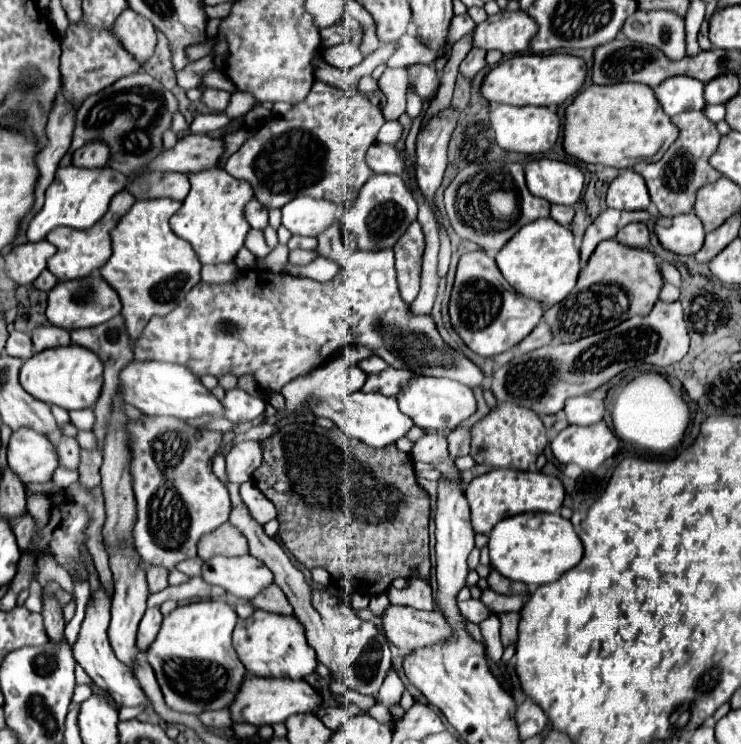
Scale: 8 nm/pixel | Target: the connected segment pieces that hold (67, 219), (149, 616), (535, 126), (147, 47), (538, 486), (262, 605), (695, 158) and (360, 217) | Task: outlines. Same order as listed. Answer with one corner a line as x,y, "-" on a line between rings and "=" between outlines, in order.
64,167
56,171
52,185
46,189
46,203
36,213
32,223
28,225
28,241
42,241
56,227
72,227
72,229
90,229
98,219
104,217
110,199
122,191
126,185
126,177
118,171
108,171
108,167
100,171
80,171
80,167
=
146,609
144,617
140,621
140,627
138,627
138,637
136,637
136,647
138,647
140,653
146,653
150,649
160,627
162,627
160,609
=
496,105
492,109
492,127
496,131
496,143
506,151
536,155
550,151
560,137
560,117
548,107
514,107
514,105
=
130,7
124,9
122,15
116,19
114,31
118,39
124,43
124,47
136,57
136,61
144,63
154,53
156,45
154,25
148,23
146,17
138,15
=
492,469
476,477
466,487
466,499
472,511
472,527
476,533
488,535
492,527
504,517
520,515
526,511
558,513
564,501
564,485
558,477
542,471
516,471
516,469
=
268,587
266,591
262,591
260,595
256,595
252,601
250,601
256,609
262,609
262,611
270,611
270,613
278,613
278,615
290,615
292,613
292,607
288,605
288,599
286,595
276,587
=
684,111
680,115
674,115
672,121
680,127
680,135
670,145
670,149
662,155
662,159
656,163
640,161
634,167
646,179
650,197
652,197
658,213
664,217
690,213
694,209
696,191
722,177
720,171
716,171
710,165
710,157
716,153
718,143
720,143
720,133
716,129
716,123
712,123
704,115
704,111
=
374,175
360,189
356,203
344,215
342,225
346,233
356,237
358,249
376,251
380,247
392,247
406,231
406,227
416,219
416,215
418,215
418,203
404,185
404,179
400,175

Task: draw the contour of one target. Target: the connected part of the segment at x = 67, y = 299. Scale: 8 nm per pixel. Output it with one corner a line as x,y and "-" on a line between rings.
94,271
84,279
72,279
72,281
58,283
48,293
46,317
52,325
74,331
74,329
82,329
82,327
102,325
102,323
110,321
112,317
120,315
120,311
122,311
122,303
120,303
118,293
102,279
102,275
98,271

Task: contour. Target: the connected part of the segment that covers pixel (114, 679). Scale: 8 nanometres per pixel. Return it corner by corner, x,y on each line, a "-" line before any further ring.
98,591
92,593
88,607
86,607
86,617
82,621
82,629
78,635
78,641
74,645
74,659
84,667
84,671
88,673
88,677
104,691
108,693
120,707
142,707
148,703
146,693
142,691
138,679
132,675
130,667
124,665
122,661
118,661
118,657
114,655
110,643
108,643
108,629
110,623
110,597
106,595
106,591

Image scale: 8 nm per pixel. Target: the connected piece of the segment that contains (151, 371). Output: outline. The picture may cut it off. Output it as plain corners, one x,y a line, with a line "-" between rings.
128,363
120,373
122,397
126,403
138,407
144,415
168,415
178,419
196,419
196,417
224,417
224,405
200,383
200,379
182,365
170,363

